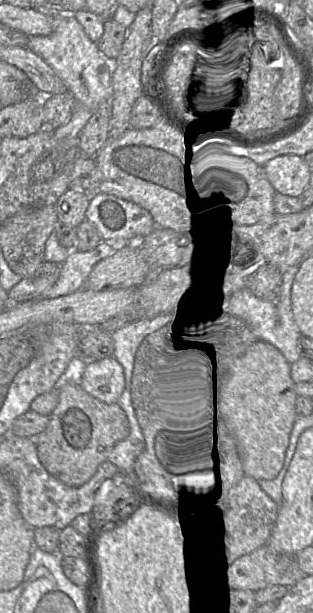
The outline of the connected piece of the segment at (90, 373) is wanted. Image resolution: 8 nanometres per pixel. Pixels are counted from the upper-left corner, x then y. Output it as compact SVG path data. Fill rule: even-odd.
M113 356L87 365L81 387L105 403L117 403L125 389L123 366Z

